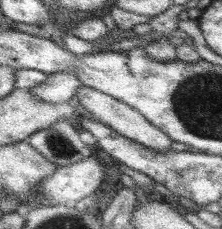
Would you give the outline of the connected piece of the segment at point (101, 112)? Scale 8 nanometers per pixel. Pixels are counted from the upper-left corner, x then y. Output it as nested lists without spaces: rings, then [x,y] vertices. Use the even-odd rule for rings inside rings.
[[[82,85],[75,96],[77,96],[80,101],[79,110],[94,121],[98,121],[110,127],[110,129],[113,129],[116,133],[122,135],[122,137],[126,137],[126,139],[144,145],[144,147],[148,147],[148,149],[154,149],[154,151],[158,151],[158,153],[170,151],[172,139],[170,139],[166,133],[162,132],[161,129],[158,129],[157,126],[152,125],[146,120],[146,117],[137,109],[132,109],[132,107],[117,101],[114,97],[109,97],[91,88],[84,88]]]

